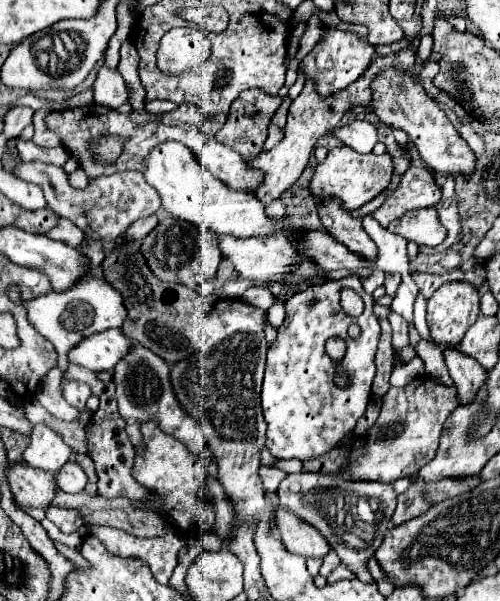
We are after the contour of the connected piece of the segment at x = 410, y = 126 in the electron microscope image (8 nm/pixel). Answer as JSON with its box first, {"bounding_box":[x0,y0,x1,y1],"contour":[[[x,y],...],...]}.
{"bounding_box":[372,69,476,177],"contour":[[[386,69],[372,83],[372,91],[374,91],[374,111],[380,117],[380,121],[392,129],[406,131],[410,141],[416,145],[420,157],[440,177],[450,177],[450,175],[466,177],[468,173],[476,169],[474,151],[460,137],[460,133],[448,121],[448,117],[438,107],[438,103],[426,95],[418,79],[414,79],[410,73],[404,73],[404,71]]]}

